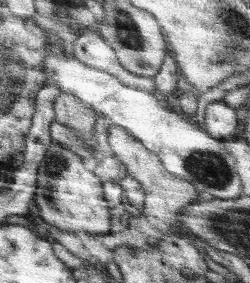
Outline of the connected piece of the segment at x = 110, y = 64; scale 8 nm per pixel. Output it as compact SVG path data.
M90 28L89 33L74 41L74 57L88 63L91 67L116 75L123 83L158 93L155 79L133 74L121 63L116 48L105 39L98 28Z

